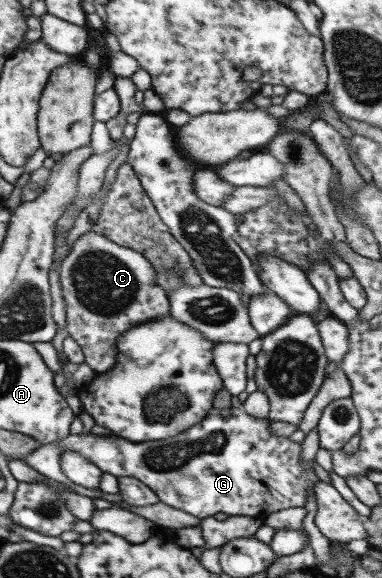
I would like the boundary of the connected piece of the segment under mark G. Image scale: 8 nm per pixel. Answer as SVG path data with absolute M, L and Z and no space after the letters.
M212 407L210 411L208 411L208 415L204 417L204 419L198 424L191 426L188 431L184 433L178 434L177 436L166 438L164 441L145 441L142 443L132 443L124 438L117 436L93 436L90 439L87 439L87 434L82 432L81 434L69 435L64 439L60 439L60 441L56 441L54 444L58 444L60 448L66 451L74 451L79 452L81 455L84 455L84 458L87 458L94 466L98 466L102 473L108 473L114 475L116 477L120 476L130 476L141 480L146 486L149 486L157 495L160 502L167 504L168 506L172 506L174 508L183 510L192 516L196 516L196 518L206 518L207 516L214 516L214 514L218 514L218 512L224 512L224 514L228 514L229 516L249 516L256 517L262 516L262 514L272 514L274 512L278 512L287 508L294 507L304 507L306 502L306 498L308 496L308 492L312 491L312 488L316 481L318 481L318 477L313 470L313 461L311 462L302 462L300 459L301 452L301 444L292 442L288 437L280 437L276 436L276 434L272 435L272 431L270 431L270 420L266 419L258 419L254 418L251 415L248 415L246 411L240 410L240 408L229 407L229 408L220 408L217 409Z

